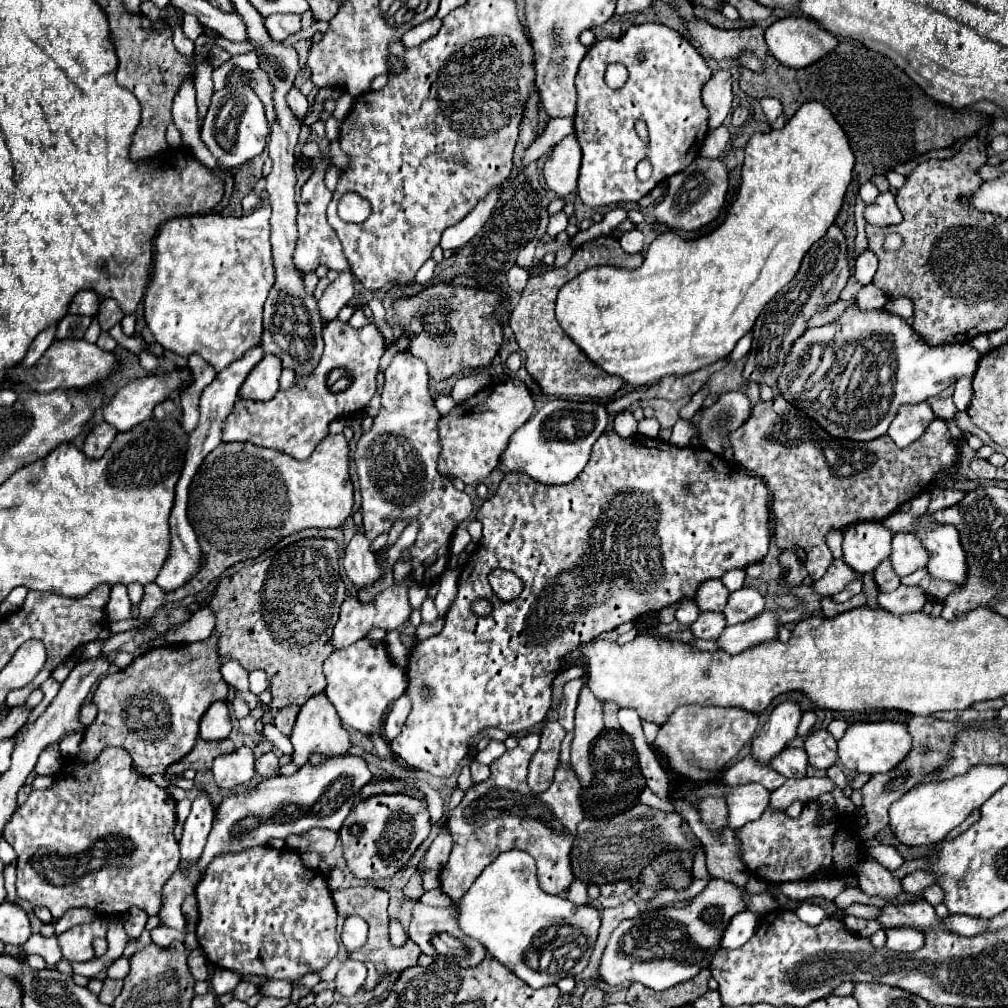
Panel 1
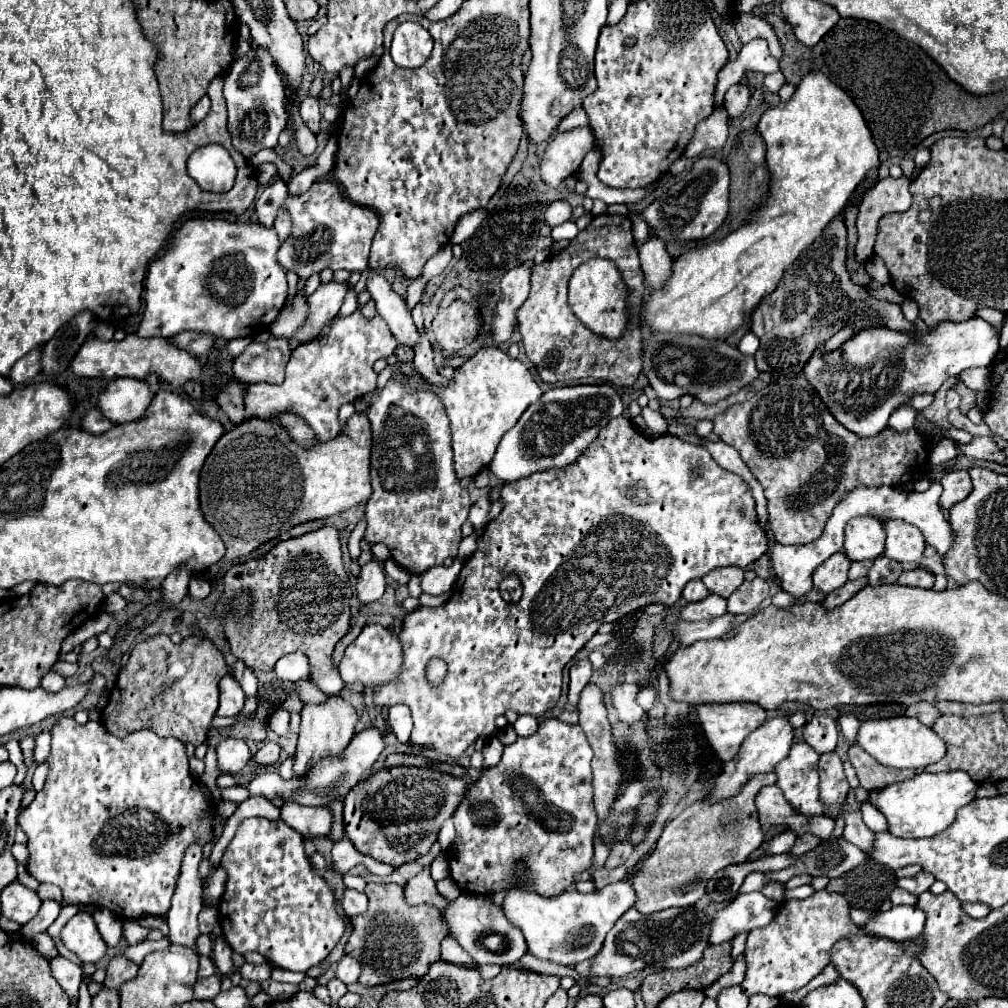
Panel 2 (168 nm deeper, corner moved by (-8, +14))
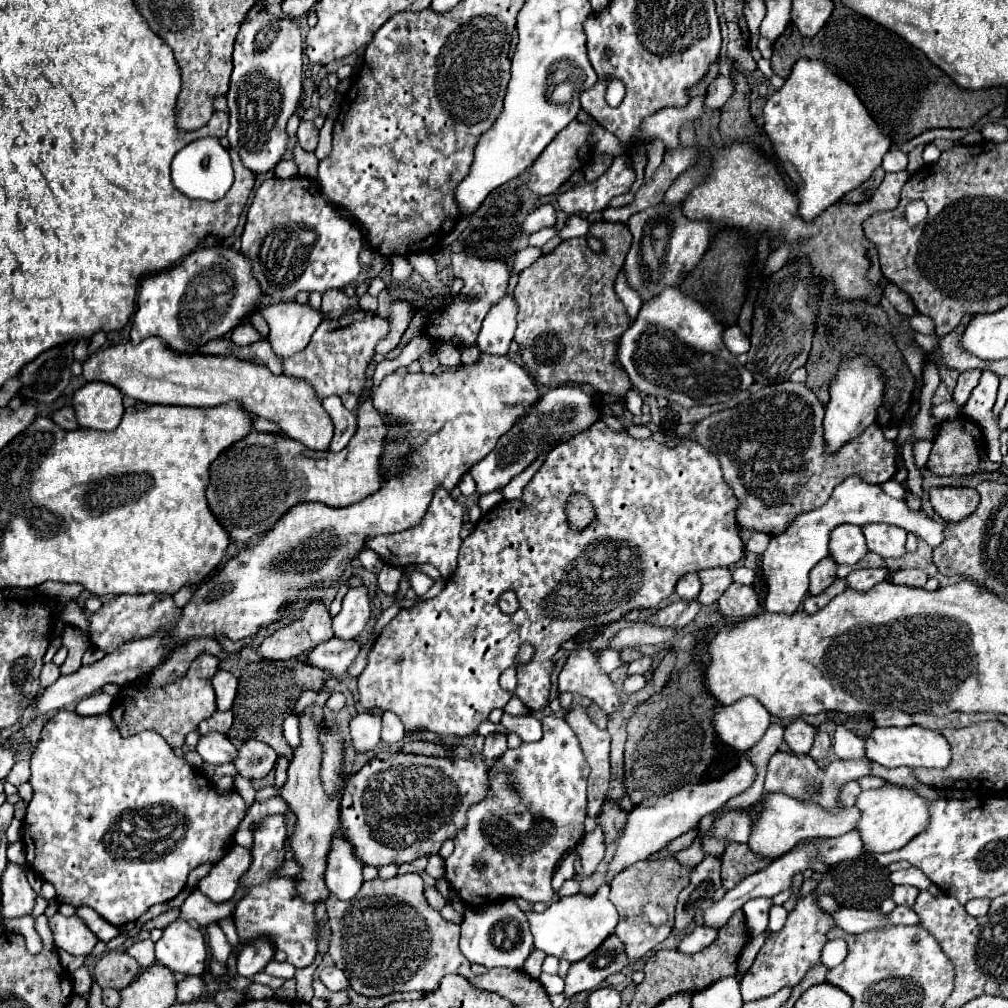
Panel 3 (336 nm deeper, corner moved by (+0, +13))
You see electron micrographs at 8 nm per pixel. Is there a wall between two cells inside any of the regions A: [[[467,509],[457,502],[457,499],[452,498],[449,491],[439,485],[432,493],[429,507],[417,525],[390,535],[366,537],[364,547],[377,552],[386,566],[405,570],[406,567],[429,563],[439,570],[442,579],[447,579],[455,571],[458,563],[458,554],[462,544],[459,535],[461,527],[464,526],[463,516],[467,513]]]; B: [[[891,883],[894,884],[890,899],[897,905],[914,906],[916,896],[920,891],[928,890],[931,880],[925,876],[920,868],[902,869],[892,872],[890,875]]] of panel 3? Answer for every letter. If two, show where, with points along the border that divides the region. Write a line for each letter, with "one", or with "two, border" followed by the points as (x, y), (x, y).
A: one
B: two, border (894, 885), (908, 884), (916, 887), (919, 891)

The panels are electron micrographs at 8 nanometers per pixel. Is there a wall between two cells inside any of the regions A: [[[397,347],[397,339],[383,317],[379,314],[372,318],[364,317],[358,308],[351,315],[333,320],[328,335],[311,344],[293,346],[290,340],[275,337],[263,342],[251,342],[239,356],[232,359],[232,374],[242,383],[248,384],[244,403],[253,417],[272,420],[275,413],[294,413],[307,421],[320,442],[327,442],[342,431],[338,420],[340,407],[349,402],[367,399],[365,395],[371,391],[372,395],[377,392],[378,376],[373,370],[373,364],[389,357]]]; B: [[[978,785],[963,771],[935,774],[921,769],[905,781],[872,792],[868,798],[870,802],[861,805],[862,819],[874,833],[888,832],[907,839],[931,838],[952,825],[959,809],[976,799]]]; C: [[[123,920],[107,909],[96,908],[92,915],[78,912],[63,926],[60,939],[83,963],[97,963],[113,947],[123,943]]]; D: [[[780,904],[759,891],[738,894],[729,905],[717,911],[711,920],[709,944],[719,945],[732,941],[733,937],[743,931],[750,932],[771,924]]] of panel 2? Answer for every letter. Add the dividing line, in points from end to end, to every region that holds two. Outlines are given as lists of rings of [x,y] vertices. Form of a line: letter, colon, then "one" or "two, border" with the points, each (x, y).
A: two, border (293, 346), (285, 366), (283, 379), (279, 384), (263, 381), (248, 384)
B: two, border (869, 802), (884, 817), (887, 831)
C: two, border (92, 915), (96, 929), (109, 950)
D: one

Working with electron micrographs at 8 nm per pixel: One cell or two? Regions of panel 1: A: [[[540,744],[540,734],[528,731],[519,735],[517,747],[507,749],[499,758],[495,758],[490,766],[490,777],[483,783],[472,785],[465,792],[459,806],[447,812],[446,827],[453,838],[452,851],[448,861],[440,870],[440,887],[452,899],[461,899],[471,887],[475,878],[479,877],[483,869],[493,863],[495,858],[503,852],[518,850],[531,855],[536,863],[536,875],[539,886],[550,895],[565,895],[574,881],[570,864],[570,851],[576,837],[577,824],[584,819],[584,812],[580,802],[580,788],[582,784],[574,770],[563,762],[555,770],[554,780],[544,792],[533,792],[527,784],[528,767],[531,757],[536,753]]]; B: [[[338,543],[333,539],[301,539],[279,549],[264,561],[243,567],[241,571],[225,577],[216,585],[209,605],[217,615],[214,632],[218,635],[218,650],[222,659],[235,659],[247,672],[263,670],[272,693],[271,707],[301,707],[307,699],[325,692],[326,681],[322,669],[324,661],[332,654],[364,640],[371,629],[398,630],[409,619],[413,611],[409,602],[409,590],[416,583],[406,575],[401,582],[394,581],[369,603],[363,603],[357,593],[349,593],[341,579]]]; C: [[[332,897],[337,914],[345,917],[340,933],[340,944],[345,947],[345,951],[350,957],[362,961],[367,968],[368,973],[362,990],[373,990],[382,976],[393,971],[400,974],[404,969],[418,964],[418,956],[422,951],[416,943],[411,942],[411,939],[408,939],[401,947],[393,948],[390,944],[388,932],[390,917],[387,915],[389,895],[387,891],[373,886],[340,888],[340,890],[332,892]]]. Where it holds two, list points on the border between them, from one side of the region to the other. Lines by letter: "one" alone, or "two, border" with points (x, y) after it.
A: one
B: two, border (346, 591), (340, 603), (338, 617), (329, 638), (332, 650)
C: two, border (345, 918), (358, 915), (367, 925), (366, 941), (353, 956)

